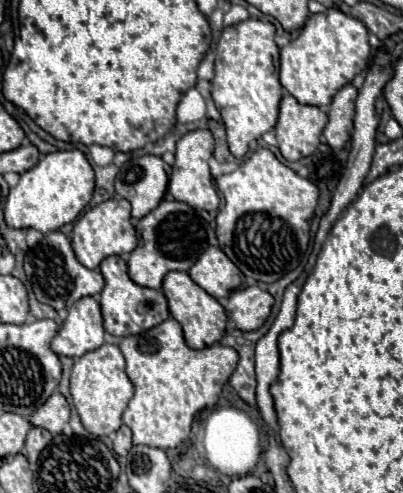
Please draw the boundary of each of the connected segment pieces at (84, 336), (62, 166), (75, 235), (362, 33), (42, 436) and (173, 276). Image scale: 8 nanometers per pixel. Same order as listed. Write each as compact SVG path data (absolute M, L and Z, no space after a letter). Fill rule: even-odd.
M80 298L68 310L60 332L52 340L52 350L58 356L84 356L104 344L104 326L100 306L94 298Z
M56 150L24 172L18 186L10 188L4 220L10 228L34 228L42 234L54 232L76 220L76 216L90 202L94 188L95 174L86 156L80 150Z
M110 198L106 202L100 202L98 206L86 210L74 224L74 230L70 234L70 242L74 248L76 258L80 260L80 264L84 264L90 270L98 270L100 262L108 256L124 256L130 254L136 244L136 230L130 222L130 204L124 198Z
M330 8L328 14L310 14L298 38L280 50L280 84L300 104L328 106L342 86L366 70L368 58L370 44L366 26L338 8Z
M30 428L28 436L26 436L26 448L24 448L28 462L36 462L40 452L50 444L50 440L52 440L52 434L48 430L44 430L44 428Z
M168 272L162 282L162 292L168 300L170 316L180 322L184 330L184 340L190 348L206 348L216 344L224 336L226 328L226 312L216 298L206 294L186 272Z

